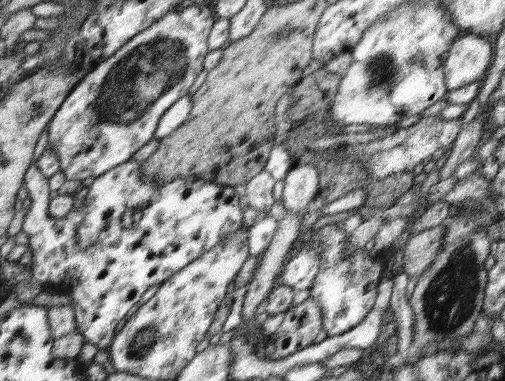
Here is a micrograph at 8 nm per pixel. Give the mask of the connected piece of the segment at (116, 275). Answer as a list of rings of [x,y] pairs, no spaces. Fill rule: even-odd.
[[[129,160],[127,164],[96,178],[89,187],[91,192],[83,206],[64,219],[51,214],[51,179],[44,176],[39,162],[34,162],[27,173],[25,188],[29,191],[32,205],[22,230],[30,235],[28,246],[33,253],[33,279],[43,286],[64,289],[73,298],[72,305],[76,308],[81,332],[88,343],[97,345],[102,350],[110,348],[114,343],[126,311],[130,311],[130,307],[140,301],[144,291],[168,280],[176,272],[210,252],[224,237],[246,227],[242,209],[238,207],[238,197],[234,195],[234,188],[231,186],[222,186],[197,177],[176,178],[168,184],[158,184],[156,180],[144,178],[142,168],[142,162]],[[132,207],[136,207],[142,216],[133,227],[126,228],[124,211]]]

